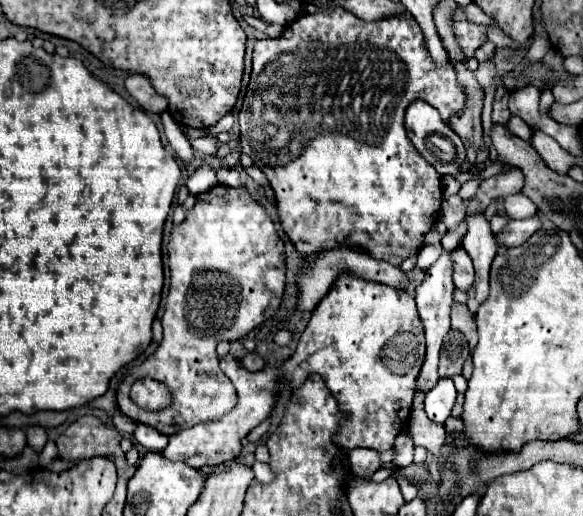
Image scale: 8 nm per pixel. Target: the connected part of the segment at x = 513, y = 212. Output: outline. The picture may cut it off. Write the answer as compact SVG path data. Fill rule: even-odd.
M521 194L505 196L503 206L505 206L505 212L509 218L531 218L537 212L537 208L533 208L533 202L525 200L525 196L521 196Z

